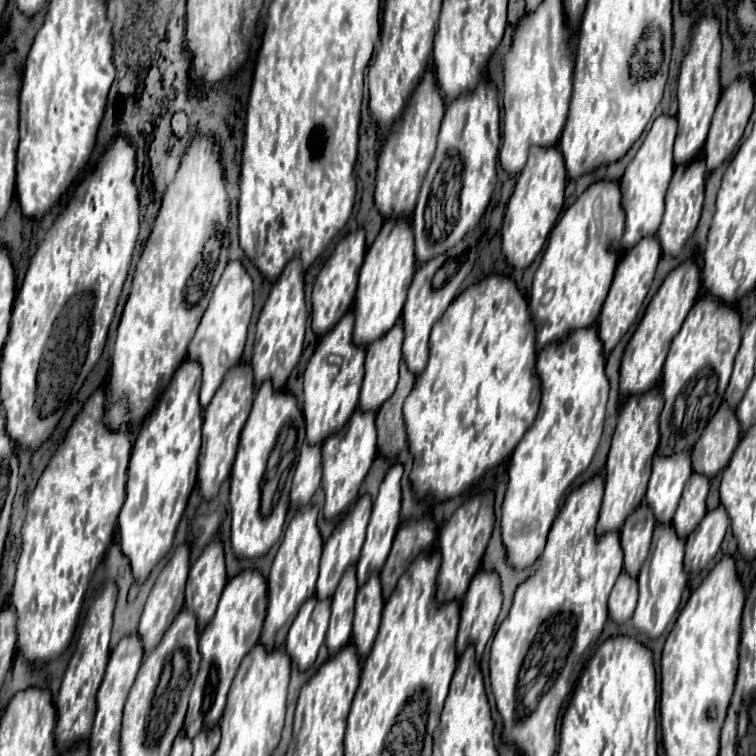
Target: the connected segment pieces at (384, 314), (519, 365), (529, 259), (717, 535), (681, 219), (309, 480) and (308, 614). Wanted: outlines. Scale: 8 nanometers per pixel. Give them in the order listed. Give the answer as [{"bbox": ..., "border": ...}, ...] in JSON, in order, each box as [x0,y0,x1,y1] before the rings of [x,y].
[{"bbox":[354,218,416,346],"border":[[[388,218],[380,234],[376,236],[374,244],[368,248],[362,270],[360,270],[358,292],[354,300],[356,344],[368,346],[372,340],[378,340],[380,336],[384,336],[384,332],[388,332],[388,328],[392,328],[392,324],[400,318],[414,270],[416,270],[416,258],[414,258],[412,228],[402,218],[396,218],[396,220]]]},{"bbox":[404,274,540,500],"border":[[[490,274],[464,290],[434,324],[428,366],[416,378],[404,402],[408,444],[414,456],[410,480],[418,496],[432,494],[438,500],[454,498],[482,478],[488,468],[514,452],[516,444],[534,422],[540,404],[540,380],[535,374],[535,334],[525,295],[502,274]]]},{"bbox":[502,146,566,270],"border":[[[532,146],[528,162],[520,172],[516,188],[508,200],[502,222],[502,252],[516,270],[526,270],[546,244],[546,238],[564,206],[564,186],[566,168],[560,150],[556,146],[550,148]]]},{"bbox":[684,506,728,572],"border":[[[724,506],[710,510],[704,520],[686,538],[684,568],[688,572],[700,572],[718,552],[728,528],[728,514]]]},{"bbox":[656,158,706,256],"border":[[[702,158],[692,160],[686,168],[676,168],[674,176],[670,180],[668,192],[666,192],[666,212],[662,218],[662,224],[656,232],[662,252],[668,256],[676,256],[686,240],[692,236],[696,230],[696,224],[700,220],[702,204],[704,204],[704,182],[706,182],[706,162]]]},{"bbox":[290,444,322,506],"border":[[[304,444],[300,450],[300,460],[296,464],[296,472],[292,478],[290,500],[298,506],[306,506],[314,496],[316,488],[320,486],[322,478],[322,460],[320,460],[320,446]]]},{"bbox":[286,596,330,670],"border":[[[316,596],[308,598],[294,618],[286,636],[286,652],[300,670],[306,670],[314,664],[324,642],[328,618],[330,600],[318,600]]]}]

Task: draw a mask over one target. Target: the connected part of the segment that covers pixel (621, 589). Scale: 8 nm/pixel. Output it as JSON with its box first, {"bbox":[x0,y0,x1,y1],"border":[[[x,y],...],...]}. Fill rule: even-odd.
{"bbox":[608,570,638,624],"border":[[[624,570],[620,572],[610,598],[608,598],[608,612],[610,618],[618,624],[624,624],[632,618],[632,612],[636,608],[636,600],[638,600],[638,584],[636,578],[628,576]]]}

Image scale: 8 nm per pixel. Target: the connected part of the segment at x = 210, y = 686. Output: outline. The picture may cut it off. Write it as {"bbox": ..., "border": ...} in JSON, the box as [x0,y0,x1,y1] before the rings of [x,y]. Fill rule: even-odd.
{"bbox":[184,570,266,738],"border":[[[242,570],[224,586],[216,616],[200,634],[202,664],[194,680],[190,706],[184,722],[184,734],[188,738],[194,738],[202,728],[212,728],[220,720],[232,678],[242,658],[260,640],[260,630],[266,616],[266,594],[266,578],[258,570]]]}

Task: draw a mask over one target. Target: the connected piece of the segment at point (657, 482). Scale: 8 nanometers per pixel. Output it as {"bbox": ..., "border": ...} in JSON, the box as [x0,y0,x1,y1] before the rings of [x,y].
{"bbox":[646,452,692,524],"border":[[[690,452],[670,456],[654,456],[652,476],[646,490],[646,504],[654,510],[654,516],[662,524],[670,524],[676,512],[682,488],[692,474]]]}

